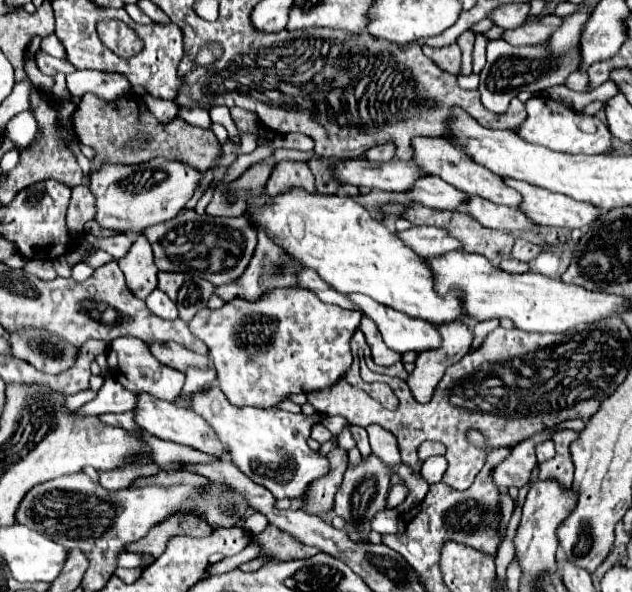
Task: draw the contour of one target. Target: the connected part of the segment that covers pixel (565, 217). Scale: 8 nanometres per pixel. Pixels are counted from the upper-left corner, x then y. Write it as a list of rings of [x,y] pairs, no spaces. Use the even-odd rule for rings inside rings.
[[[506,179],[506,183],[520,191],[520,195],[524,197],[524,207],[520,209],[538,225],[580,229],[584,225],[594,223],[600,217],[600,209],[592,203],[576,201],[572,197],[552,193],[548,189],[516,179]]]

